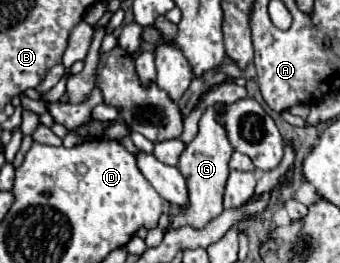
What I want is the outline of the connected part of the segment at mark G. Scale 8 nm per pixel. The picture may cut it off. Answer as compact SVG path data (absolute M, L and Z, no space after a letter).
M212 104L204 110L198 126L198 134L196 138L184 148L180 162L178 162L178 170L184 174L186 182L188 182L188 206L172 220L172 224L165 228L164 232L180 228L184 224L188 226L204 226L206 222L210 222L212 218L216 218L222 212L222 196L224 196L224 186L230 174L228 162L230 156L234 152L232 144L228 142L228 134L224 130L224 126L220 122L216 122L216 114L222 112L222 104Z

